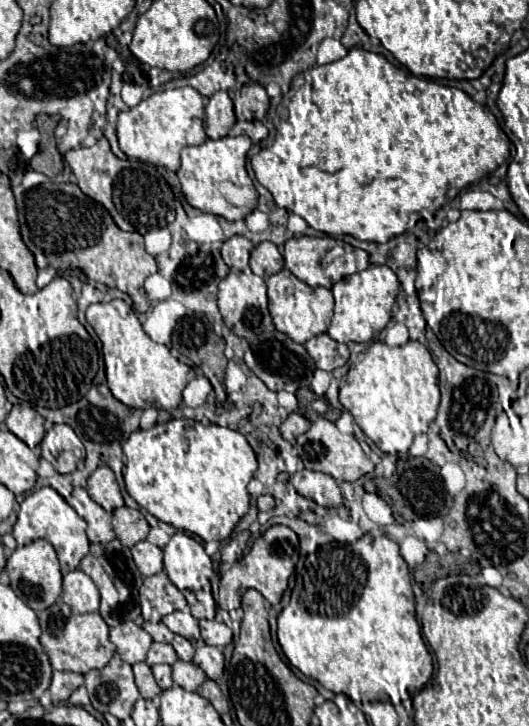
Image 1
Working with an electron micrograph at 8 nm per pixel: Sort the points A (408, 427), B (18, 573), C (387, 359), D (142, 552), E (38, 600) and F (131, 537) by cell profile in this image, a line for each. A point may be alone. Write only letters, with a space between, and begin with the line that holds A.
A C
B E
D
F

